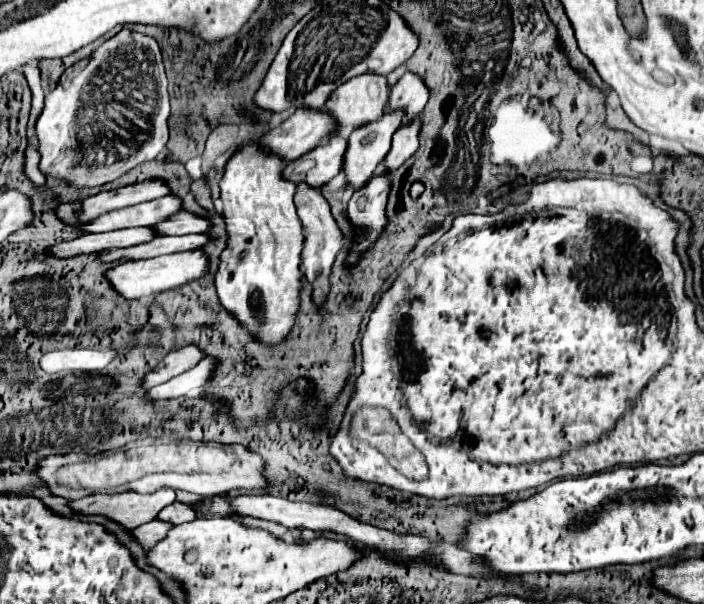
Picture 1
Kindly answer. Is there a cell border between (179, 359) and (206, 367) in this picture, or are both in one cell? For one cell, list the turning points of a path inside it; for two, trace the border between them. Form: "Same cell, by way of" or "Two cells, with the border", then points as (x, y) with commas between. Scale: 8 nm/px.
Two cells, with the border (148, 390), (157, 385), (162, 385), (169, 381), (169, 379), (192, 369), (206, 356)

